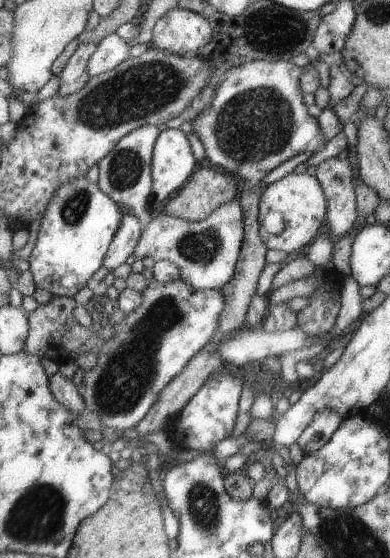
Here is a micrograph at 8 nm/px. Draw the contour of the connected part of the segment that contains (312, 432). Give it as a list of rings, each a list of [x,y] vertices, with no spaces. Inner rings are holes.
[[[322,408],[312,416],[312,421],[300,432],[300,436],[296,438],[296,444],[304,452],[304,455],[316,452],[328,443],[336,428],[340,426],[343,420],[340,416],[330,410],[330,408]]]

